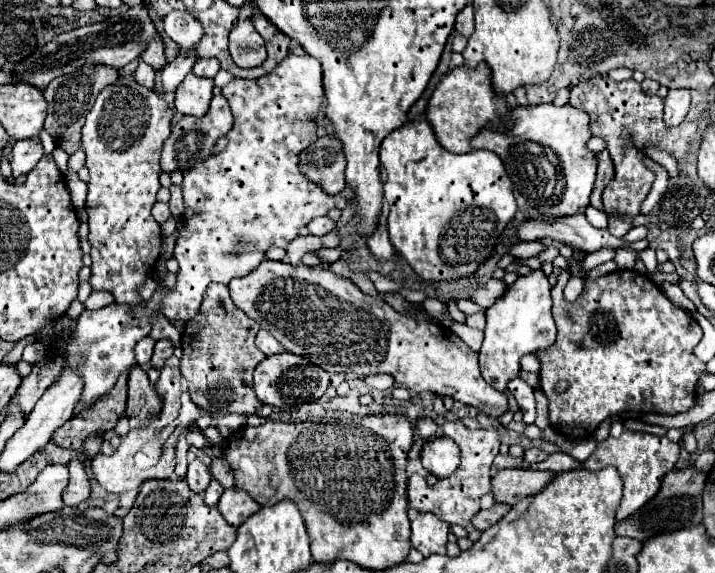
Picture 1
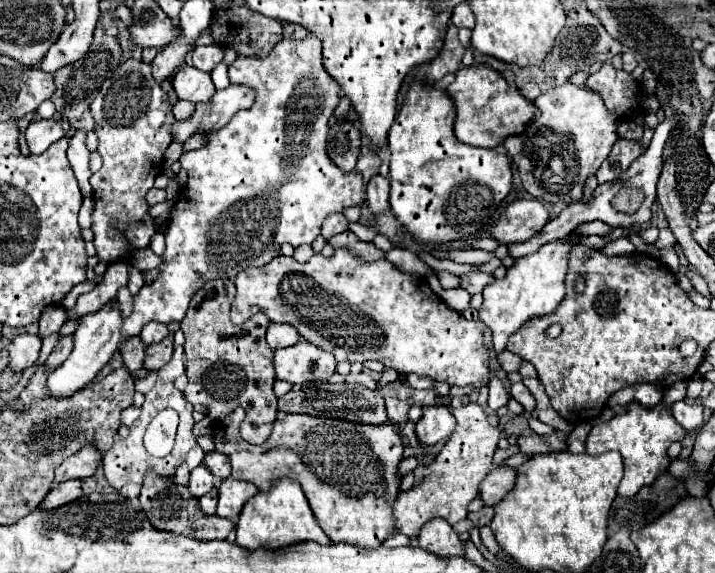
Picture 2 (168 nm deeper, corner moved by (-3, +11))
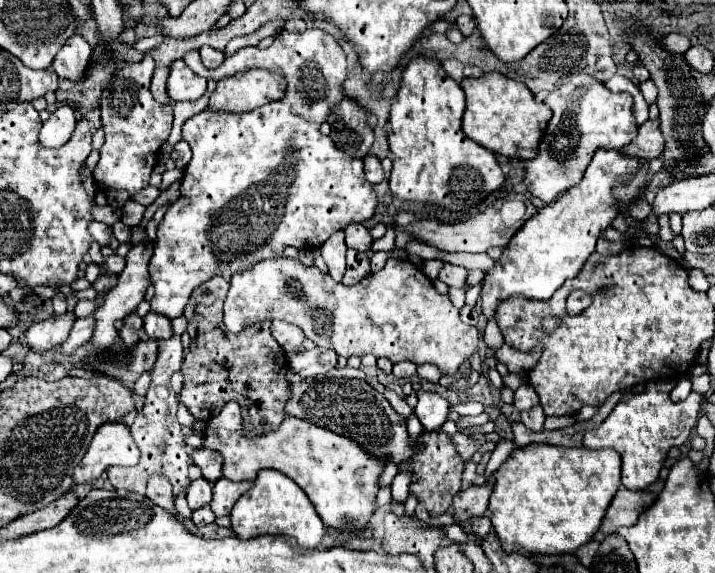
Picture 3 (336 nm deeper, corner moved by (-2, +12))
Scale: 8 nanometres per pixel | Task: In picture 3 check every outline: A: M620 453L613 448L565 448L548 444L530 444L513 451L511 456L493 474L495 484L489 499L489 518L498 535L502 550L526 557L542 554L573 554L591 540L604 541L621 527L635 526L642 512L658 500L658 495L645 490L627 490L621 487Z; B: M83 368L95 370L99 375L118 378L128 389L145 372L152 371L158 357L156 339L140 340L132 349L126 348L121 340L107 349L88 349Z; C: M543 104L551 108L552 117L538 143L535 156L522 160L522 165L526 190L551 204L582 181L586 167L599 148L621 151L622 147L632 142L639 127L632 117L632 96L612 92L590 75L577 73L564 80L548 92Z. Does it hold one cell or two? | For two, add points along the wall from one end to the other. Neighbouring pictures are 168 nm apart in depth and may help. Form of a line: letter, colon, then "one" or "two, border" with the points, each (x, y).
A: two, border (620, 486), (609, 501), (599, 528), (593, 536), (594, 538)
B: one
C: one

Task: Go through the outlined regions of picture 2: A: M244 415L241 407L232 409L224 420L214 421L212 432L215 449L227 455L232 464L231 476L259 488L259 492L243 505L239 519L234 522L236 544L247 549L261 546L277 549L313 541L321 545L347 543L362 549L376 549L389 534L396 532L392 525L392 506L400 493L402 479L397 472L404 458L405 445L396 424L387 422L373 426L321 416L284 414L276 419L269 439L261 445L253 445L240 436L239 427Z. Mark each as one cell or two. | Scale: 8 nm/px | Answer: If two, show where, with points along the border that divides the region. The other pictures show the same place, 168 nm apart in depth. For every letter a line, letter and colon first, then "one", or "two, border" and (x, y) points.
A: two, border (259, 492), (267, 490), (281, 475), (294, 480), (302, 489), (320, 528), (332, 542)

